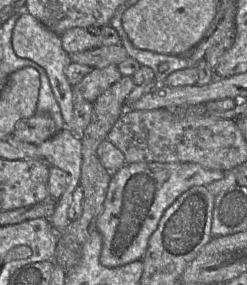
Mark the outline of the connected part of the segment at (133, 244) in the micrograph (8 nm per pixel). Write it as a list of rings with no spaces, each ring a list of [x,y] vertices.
[[[126,163],[112,172],[103,209],[96,228],[102,235],[100,263],[115,268],[143,258],[151,235],[165,210],[193,186],[207,186],[225,176],[222,170],[210,170],[196,163]]]

